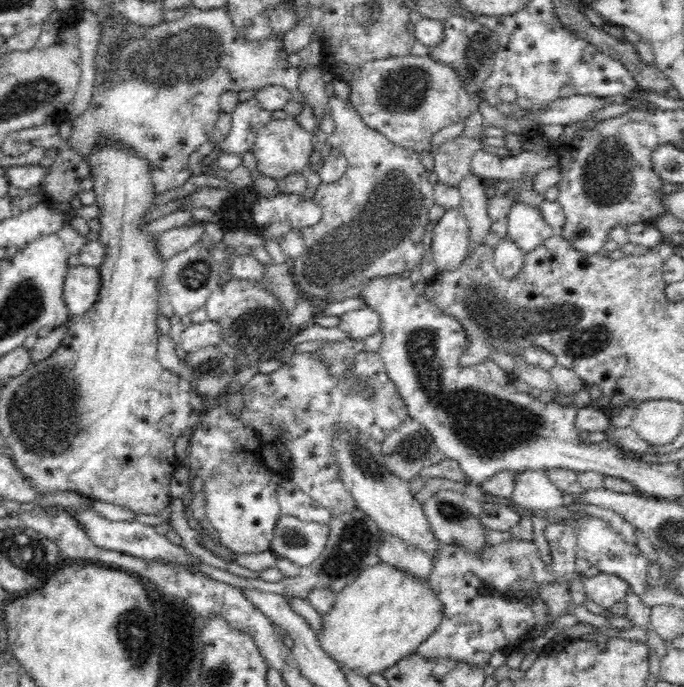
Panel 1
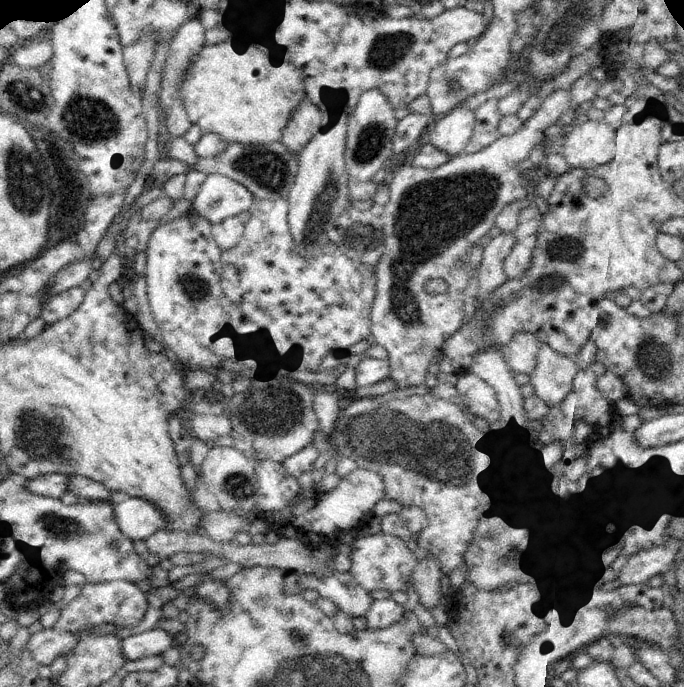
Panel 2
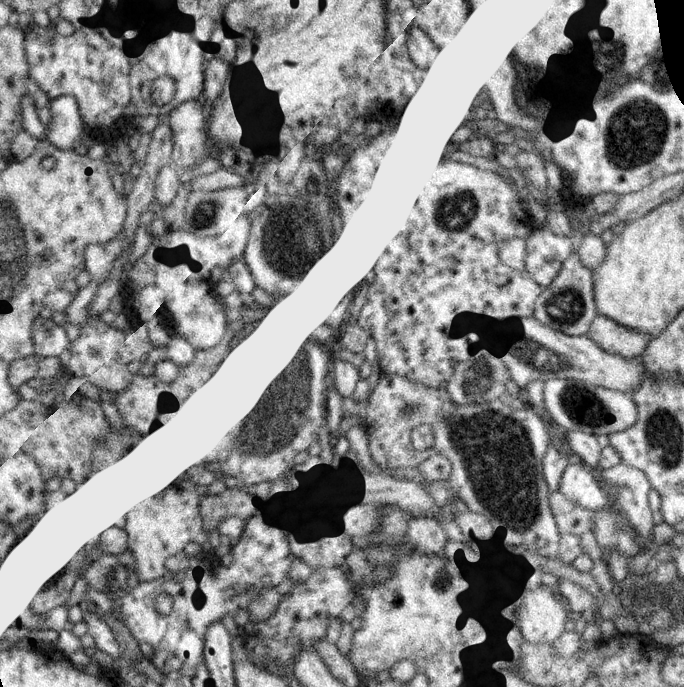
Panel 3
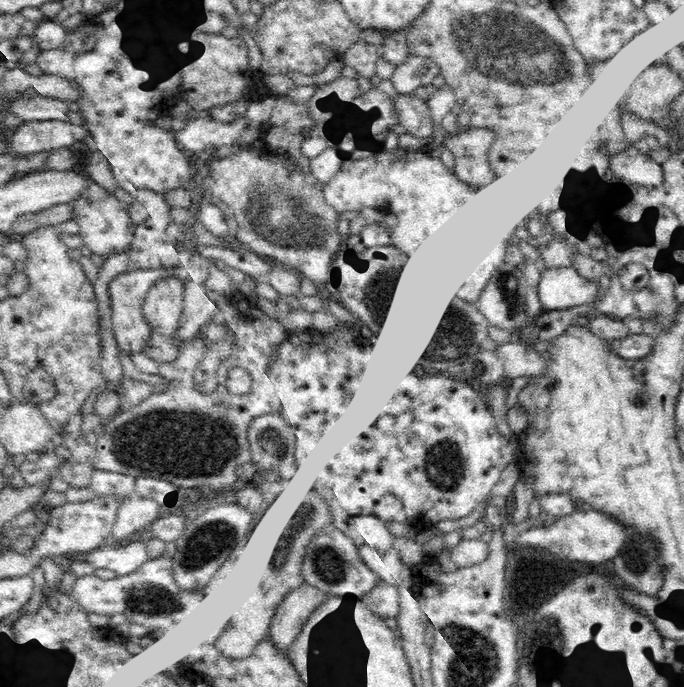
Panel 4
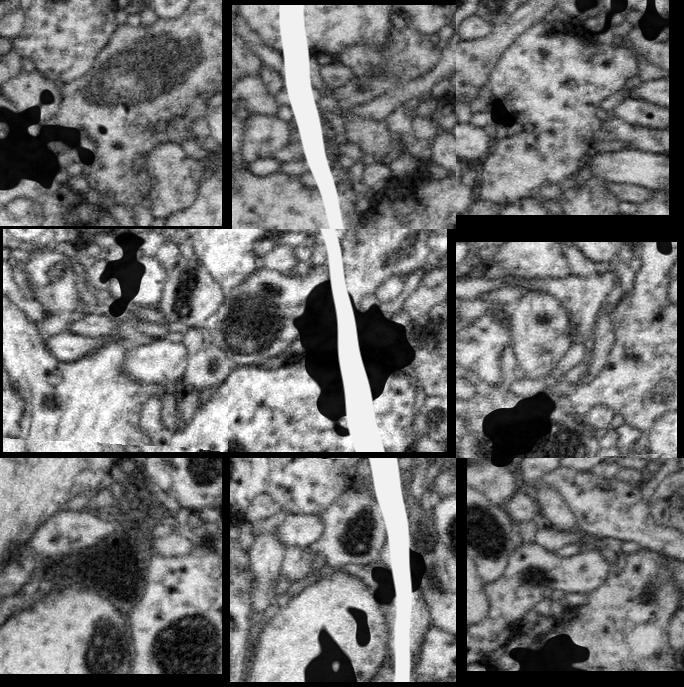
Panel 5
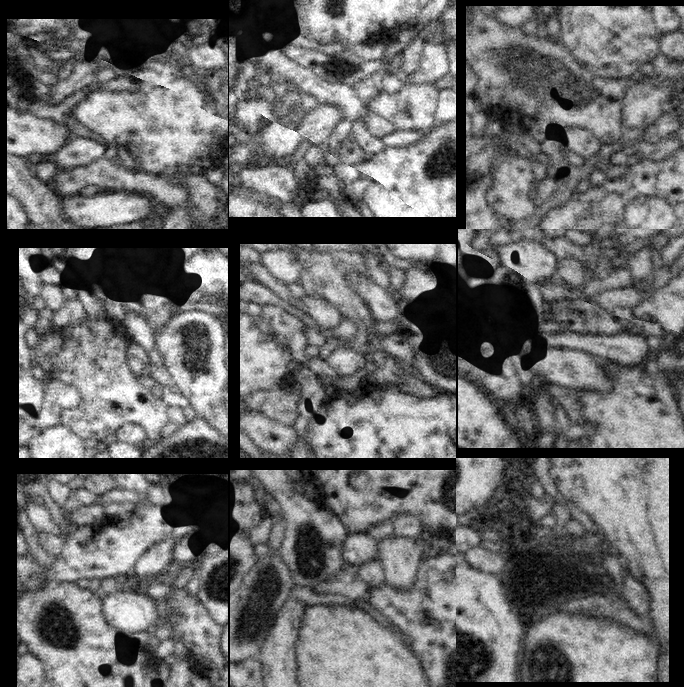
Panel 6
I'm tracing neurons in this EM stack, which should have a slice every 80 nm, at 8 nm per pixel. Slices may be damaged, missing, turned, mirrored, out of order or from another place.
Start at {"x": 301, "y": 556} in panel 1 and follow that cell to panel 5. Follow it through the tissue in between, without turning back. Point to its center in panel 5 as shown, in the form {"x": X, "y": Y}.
{"x": 298, "y": 530}

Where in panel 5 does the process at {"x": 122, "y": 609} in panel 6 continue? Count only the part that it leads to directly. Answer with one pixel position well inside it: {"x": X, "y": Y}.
{"x": 532, "y": 574}

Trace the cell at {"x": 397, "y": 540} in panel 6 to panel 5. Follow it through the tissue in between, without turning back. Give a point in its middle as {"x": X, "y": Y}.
{"x": 265, "y": 555}

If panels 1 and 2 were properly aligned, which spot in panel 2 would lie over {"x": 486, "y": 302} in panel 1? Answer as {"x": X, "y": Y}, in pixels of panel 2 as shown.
{"x": 489, "y": 331}

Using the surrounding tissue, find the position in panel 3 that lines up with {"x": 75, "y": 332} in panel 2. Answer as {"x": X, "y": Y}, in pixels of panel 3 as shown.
{"x": 392, "y": 55}

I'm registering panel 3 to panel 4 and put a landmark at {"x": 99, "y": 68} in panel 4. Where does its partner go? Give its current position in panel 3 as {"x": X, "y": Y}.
{"x": 189, "y": 628}

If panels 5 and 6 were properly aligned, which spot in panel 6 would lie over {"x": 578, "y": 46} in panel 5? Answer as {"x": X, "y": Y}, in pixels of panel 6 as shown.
{"x": 139, "y": 89}

